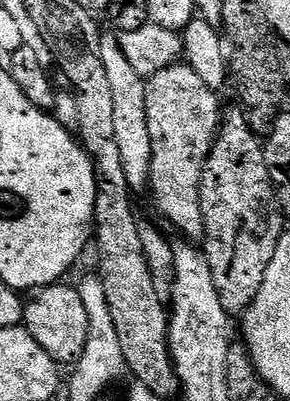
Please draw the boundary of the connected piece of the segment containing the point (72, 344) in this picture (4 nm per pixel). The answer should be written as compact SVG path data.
M66 282L53 283L32 294L26 300L23 309L22 326L60 365L74 364L85 349L85 341L89 341L89 317L85 313L85 305L81 302L78 286L66 287Z

